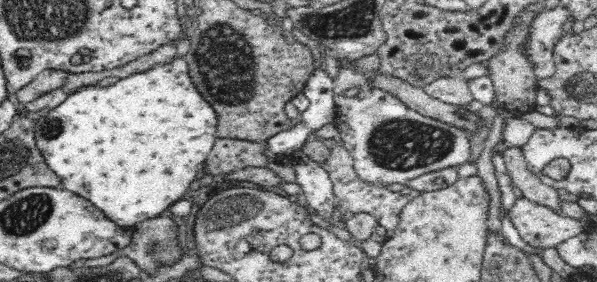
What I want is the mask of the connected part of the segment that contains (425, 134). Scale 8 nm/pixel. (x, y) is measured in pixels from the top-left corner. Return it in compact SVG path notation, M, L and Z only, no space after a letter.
M376 52L364 55L340 65L333 80L333 100L337 107L334 125L340 129L340 143L352 154L357 176L371 184L407 185L424 173L468 162L472 151L463 129L418 114L395 94L374 84L380 61Z

